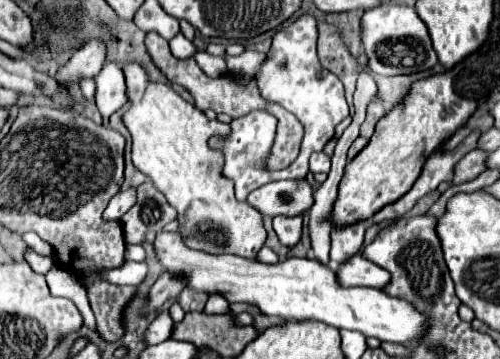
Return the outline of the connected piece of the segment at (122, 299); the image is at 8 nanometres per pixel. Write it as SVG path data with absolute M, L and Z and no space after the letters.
M95 277L87 287L89 305L97 317L97 331L107 343L115 343L125 335L123 311L127 303L135 297L137 287L111 285L105 279Z

